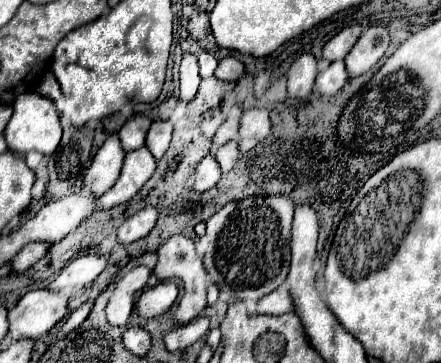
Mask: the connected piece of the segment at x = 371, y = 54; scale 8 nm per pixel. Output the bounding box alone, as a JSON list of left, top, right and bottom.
[344,26,390,76]

